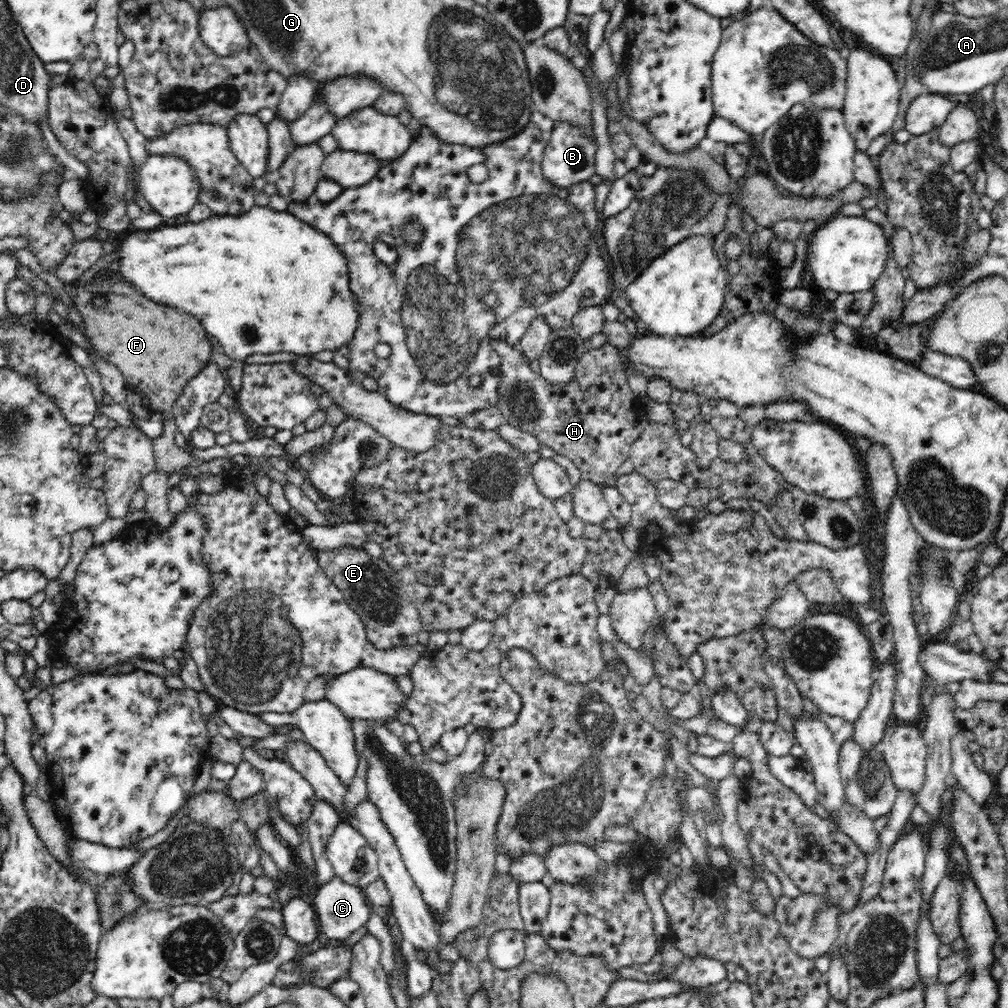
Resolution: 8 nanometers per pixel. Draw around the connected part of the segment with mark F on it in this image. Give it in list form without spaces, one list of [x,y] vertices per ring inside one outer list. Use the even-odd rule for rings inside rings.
[[[98,278],[96,282],[82,284],[74,302],[81,316],[83,330],[72,321],[62,322],[57,328],[62,339],[67,341],[69,334],[78,329],[98,356],[118,367],[131,390],[148,398],[153,415],[162,420],[162,434],[153,439],[155,468],[175,472],[182,466],[190,467],[194,457],[176,445],[176,433],[179,428],[173,417],[173,408],[188,381],[206,368],[214,350],[210,342],[202,340],[204,330],[200,322],[190,314],[178,314],[174,308],[150,302],[140,292],[120,280],[108,284],[100,282]],[[94,290],[104,292],[104,296],[108,298],[106,310],[92,308]]]

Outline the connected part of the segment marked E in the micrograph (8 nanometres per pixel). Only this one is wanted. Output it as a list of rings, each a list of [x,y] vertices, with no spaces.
[[[346,547],[318,554],[320,568],[340,590],[349,608],[359,615],[366,630],[366,639],[378,650],[406,647],[418,643],[418,633],[423,630],[419,613],[392,568],[383,561],[373,559],[365,550]]]

